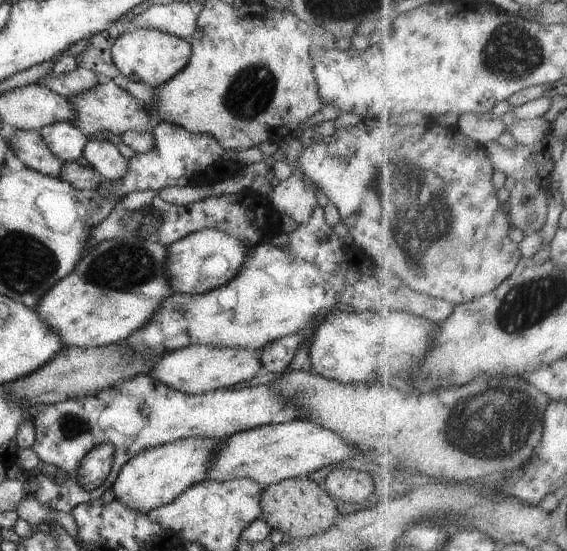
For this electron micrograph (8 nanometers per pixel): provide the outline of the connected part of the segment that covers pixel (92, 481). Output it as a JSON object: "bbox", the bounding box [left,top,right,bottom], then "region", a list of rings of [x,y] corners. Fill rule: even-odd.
{"bbox":[78,442,114,491],"region":[[[110,442],[98,444],[81,461],[78,470],[78,484],[84,490],[92,491],[101,486],[114,466],[114,446]]]}

